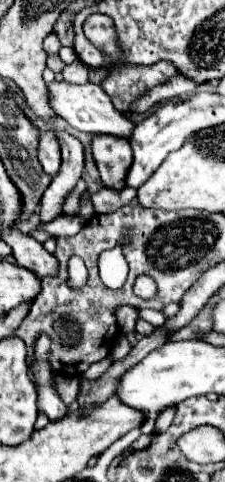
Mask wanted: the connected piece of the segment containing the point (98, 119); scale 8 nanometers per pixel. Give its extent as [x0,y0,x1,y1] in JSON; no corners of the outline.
[49,82,135,140]

